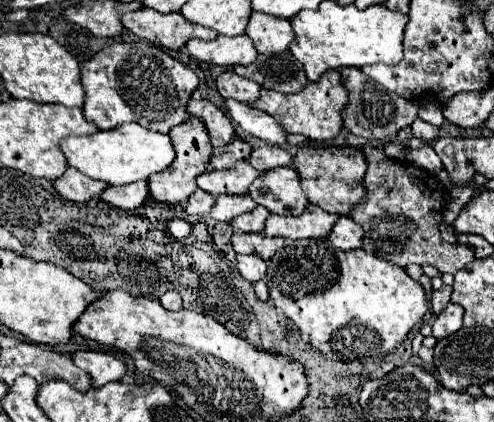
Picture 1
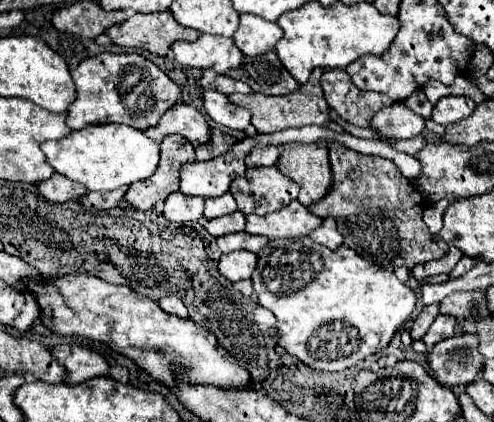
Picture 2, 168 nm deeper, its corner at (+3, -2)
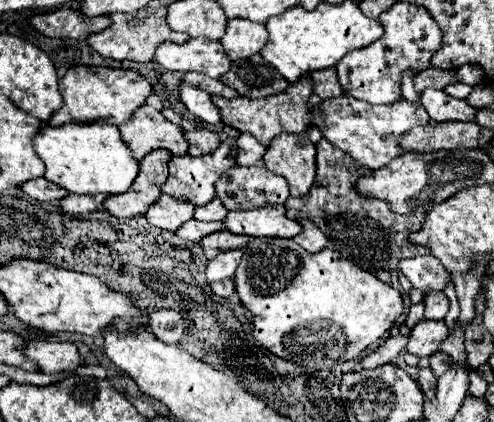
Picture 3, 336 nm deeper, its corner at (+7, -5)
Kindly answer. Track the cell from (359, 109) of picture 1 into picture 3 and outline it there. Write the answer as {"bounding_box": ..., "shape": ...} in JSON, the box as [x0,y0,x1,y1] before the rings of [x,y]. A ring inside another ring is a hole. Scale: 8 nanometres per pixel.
{"bounding_box":[309,68,343,100],"shape":[[[325,68],[325,70],[315,70],[309,74],[311,80],[313,80],[313,92],[325,100],[325,98],[331,98],[331,96],[341,96],[343,88],[337,80],[337,72],[335,68]]]}

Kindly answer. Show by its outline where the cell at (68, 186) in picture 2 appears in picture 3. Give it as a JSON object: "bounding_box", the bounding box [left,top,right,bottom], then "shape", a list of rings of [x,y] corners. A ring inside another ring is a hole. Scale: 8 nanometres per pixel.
{"bounding_box":[21,178,67,202],"shape":[[[33,178],[27,180],[25,184],[21,184],[21,190],[39,202],[59,202],[61,198],[65,198],[67,194],[63,192],[63,188],[57,188],[55,184],[49,184],[45,178]]]}

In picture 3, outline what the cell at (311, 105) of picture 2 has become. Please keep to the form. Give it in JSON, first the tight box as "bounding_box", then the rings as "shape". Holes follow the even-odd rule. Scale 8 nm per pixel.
{"bounding_box":[211,74,313,146],"shape":[[[305,74],[297,82],[289,84],[283,92],[261,98],[261,100],[251,100],[251,98],[245,98],[245,96],[235,96],[233,100],[213,96],[211,100],[217,106],[223,124],[233,126],[239,132],[249,132],[263,146],[269,146],[269,142],[283,132],[297,134],[297,132],[305,132],[309,128],[309,104],[307,104],[307,100],[309,100],[311,94],[313,94],[313,82],[311,82],[311,76]]]}

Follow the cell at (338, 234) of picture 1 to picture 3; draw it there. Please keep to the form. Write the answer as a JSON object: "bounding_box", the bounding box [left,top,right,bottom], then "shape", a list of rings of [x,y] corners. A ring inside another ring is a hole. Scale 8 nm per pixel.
{"bounding_box":[293,218,327,252],"shape":[[[301,218],[299,220],[299,224],[303,226],[303,230],[301,230],[301,234],[297,234],[293,240],[299,244],[299,246],[303,246],[307,252],[319,252],[319,250],[323,250],[325,246],[327,246],[327,240],[325,240],[325,236],[323,236],[323,232],[319,232],[319,228],[311,222],[311,220],[305,220],[305,218]]]}

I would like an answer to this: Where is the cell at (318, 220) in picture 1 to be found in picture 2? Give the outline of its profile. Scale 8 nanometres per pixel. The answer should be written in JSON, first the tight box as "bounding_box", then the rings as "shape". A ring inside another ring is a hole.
{"bounding_box":[245,201,323,239],"shape":[[[293,201],[285,209],[279,209],[263,217],[249,215],[245,231],[251,235],[263,235],[267,239],[281,239],[281,237],[305,237],[321,225],[323,225],[321,217],[313,215],[299,201]]]}

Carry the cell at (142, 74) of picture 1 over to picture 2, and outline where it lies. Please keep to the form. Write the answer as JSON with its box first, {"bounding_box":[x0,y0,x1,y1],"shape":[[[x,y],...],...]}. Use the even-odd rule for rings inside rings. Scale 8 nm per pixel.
{"bounding_box":[67,53,181,129],"shape":[[[99,53],[85,59],[75,71],[73,81],[77,87],[77,99],[67,111],[71,129],[83,129],[87,125],[123,123],[135,129],[149,129],[159,123],[167,109],[181,99],[181,89],[167,77],[153,61],[141,53]]]}

